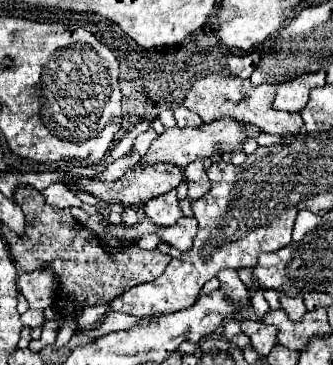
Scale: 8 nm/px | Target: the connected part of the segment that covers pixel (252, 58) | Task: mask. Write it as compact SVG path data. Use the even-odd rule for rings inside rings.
M252 51L252 53L242 55L242 57L232 55L232 57L228 57L228 69L232 75L248 79L252 75L252 71L256 69L258 61L260 61L260 51Z

